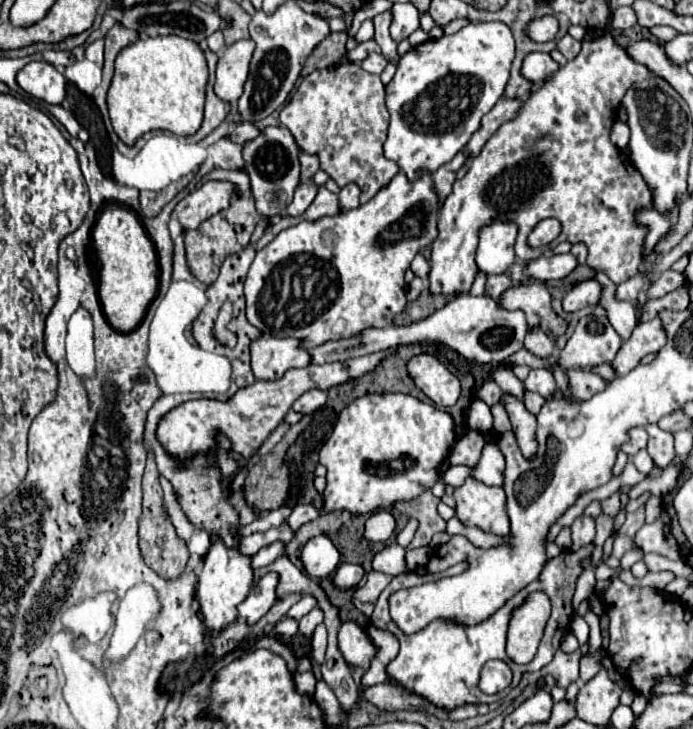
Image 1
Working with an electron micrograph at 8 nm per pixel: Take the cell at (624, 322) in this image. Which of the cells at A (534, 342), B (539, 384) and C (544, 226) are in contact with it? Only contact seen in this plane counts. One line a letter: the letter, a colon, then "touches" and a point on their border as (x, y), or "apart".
A: apart
B: apart
C: apart

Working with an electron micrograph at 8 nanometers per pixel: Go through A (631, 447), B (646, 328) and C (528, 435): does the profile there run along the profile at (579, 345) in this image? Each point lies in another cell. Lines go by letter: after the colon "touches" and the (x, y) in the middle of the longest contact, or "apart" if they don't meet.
A: apart
B: touches (617, 351)
C: apart

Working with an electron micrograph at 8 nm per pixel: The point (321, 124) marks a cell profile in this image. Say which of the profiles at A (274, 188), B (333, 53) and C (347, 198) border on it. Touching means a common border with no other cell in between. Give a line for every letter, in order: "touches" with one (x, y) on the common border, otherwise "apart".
A: touches (291, 136)
B: touches (322, 68)
C: touches (357, 186)

